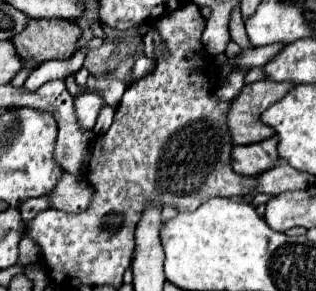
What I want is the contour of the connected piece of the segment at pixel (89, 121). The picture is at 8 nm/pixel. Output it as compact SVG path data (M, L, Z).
M85 92L75 100L75 112L79 116L81 126L87 130L93 130L101 108L103 108L103 98L93 92Z

